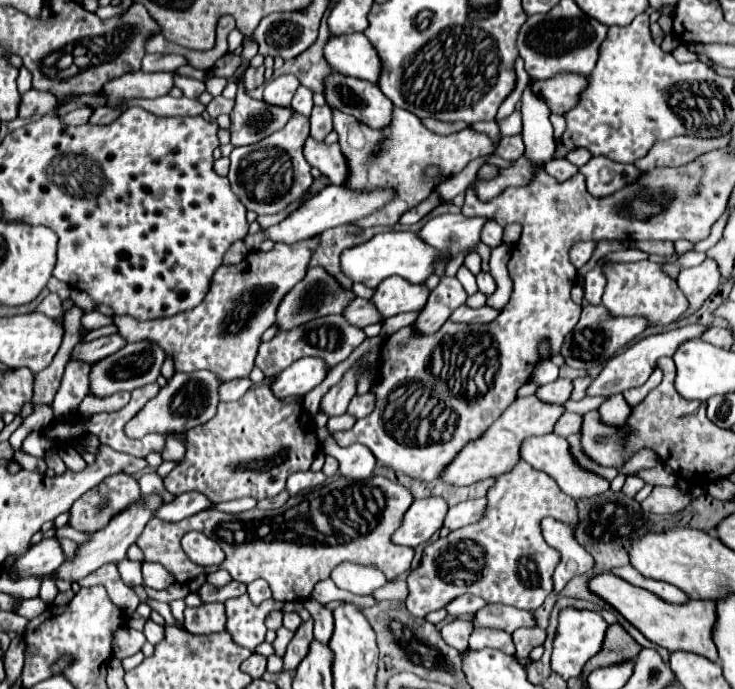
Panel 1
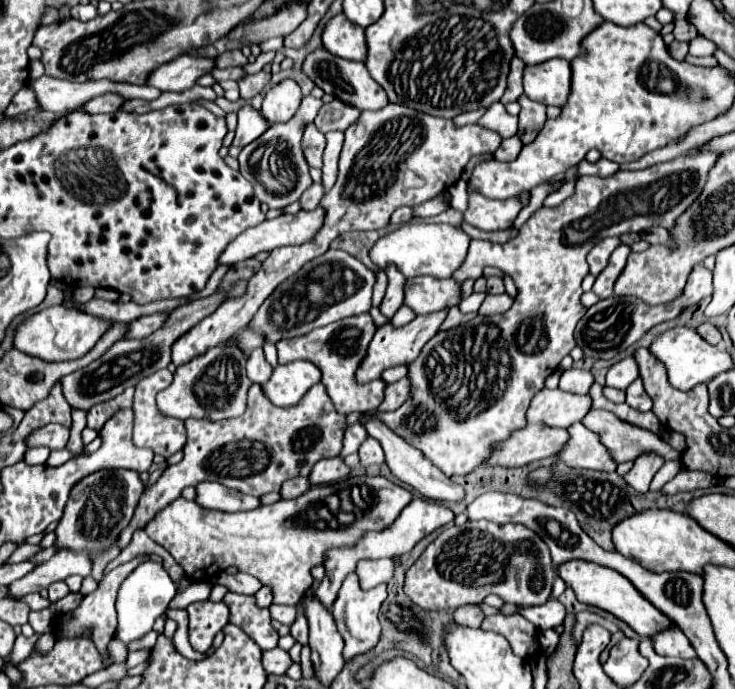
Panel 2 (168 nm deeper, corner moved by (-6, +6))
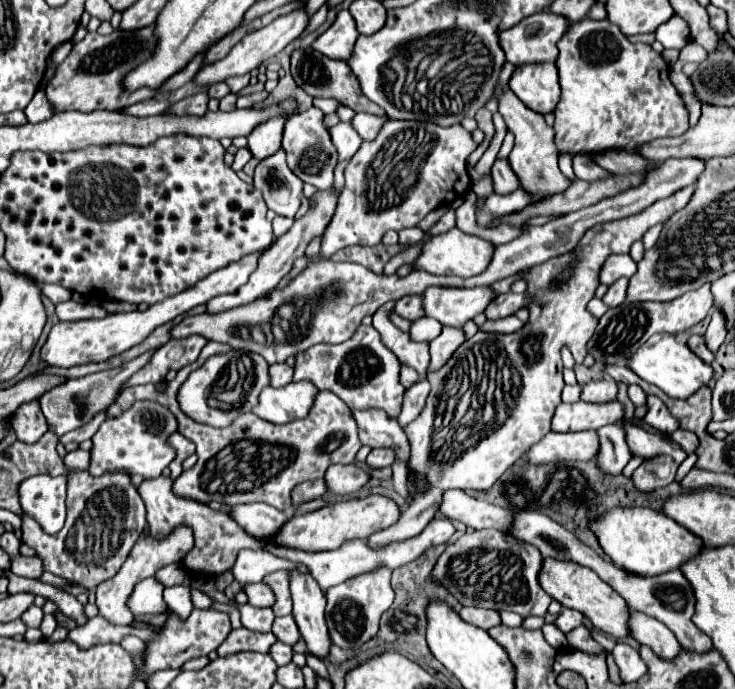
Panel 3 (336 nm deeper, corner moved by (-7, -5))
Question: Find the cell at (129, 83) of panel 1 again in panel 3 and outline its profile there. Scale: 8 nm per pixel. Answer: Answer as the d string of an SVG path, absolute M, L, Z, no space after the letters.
M304 4L302 8L298 8L298 10L292 10L292 12L284 14L284 16L278 16L278 18L276 18L274 22L270 22L268 26L264 26L264 28L260 28L260 30L254 30L254 32L250 32L248 36L244 36L244 38L230 50L230 54L228 54L224 60L200 68L198 74L194 76L194 80L196 80L198 84L216 84L216 82L226 80L228 76L246 74L246 72L258 68L260 64L268 62L272 56L276 56L280 50L284 50L288 42L292 42L294 38L298 38L298 36L306 30L308 22L310 22L310 18L308 18L308 12L306 12L306 4Z

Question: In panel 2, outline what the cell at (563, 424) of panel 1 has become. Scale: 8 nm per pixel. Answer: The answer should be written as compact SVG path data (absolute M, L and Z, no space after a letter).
M591 409L581 419L581 423L589 431L599 435L601 443L607 447L607 451L611 453L615 463L633 461L641 449L643 451L655 451L665 461L679 457L679 453L675 449L671 449L671 445L665 443L659 435L645 431L645 429L639 429L639 427L633 427L629 423L623 423L621 419L617 419L609 411Z

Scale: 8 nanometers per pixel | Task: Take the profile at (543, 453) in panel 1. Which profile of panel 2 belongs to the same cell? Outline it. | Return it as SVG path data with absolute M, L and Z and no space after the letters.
M575 423L567 429L567 445L557 453L557 459L563 461L569 469L595 469L613 473L617 469L607 449L601 445L599 437L585 429L581 423Z

